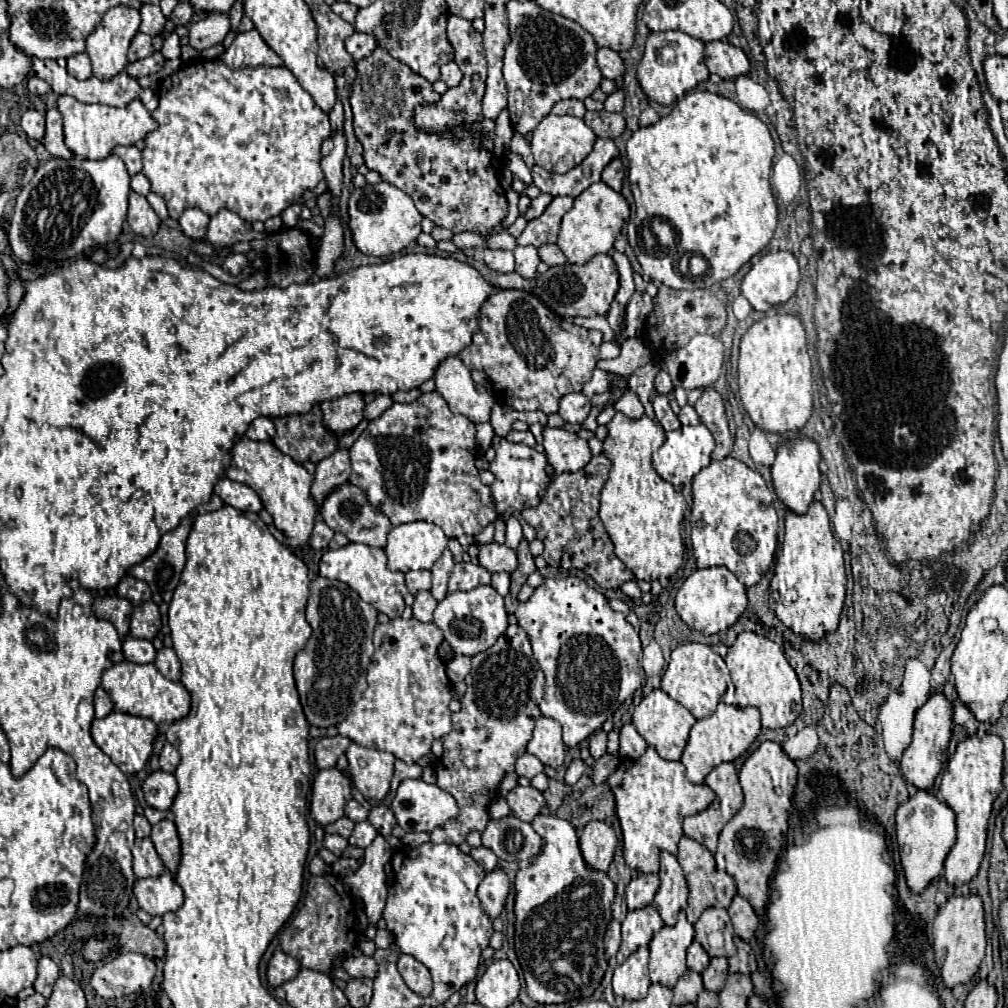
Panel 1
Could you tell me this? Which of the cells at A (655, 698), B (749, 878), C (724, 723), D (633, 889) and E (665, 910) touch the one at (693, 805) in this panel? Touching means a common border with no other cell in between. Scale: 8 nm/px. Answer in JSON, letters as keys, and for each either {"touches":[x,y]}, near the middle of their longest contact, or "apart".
{"A":{"touches":[661,756]},"B":"apart","C":{"touches":[686,777]},"D":{"touches":[646,874]},"E":{"touches":[659,858]}}

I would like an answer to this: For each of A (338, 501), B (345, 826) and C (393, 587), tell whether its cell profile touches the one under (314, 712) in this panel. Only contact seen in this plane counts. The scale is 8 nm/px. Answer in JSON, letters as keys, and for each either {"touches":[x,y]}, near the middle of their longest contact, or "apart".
{"A":"apart","B":"apart","C":{"touches":[353,589]}}

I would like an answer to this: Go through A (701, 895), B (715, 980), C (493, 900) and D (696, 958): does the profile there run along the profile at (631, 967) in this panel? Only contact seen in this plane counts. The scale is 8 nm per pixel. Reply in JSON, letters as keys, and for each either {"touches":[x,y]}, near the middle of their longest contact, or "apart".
{"A":"apart","B":"apart","C":"apart","D":"apart"}

